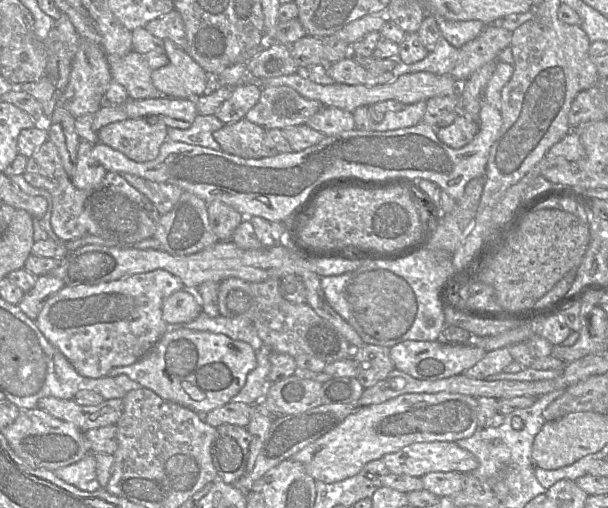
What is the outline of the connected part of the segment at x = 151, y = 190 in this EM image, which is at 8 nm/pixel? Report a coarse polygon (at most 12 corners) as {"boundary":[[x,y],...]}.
{"boundary":[[121,173],[160,215],[168,213],[184,190]]}

